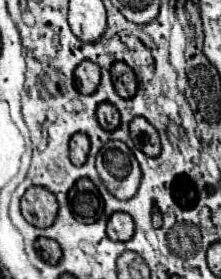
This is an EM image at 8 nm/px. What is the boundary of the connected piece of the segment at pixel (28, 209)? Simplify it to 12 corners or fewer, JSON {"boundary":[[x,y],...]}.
{"boundary":[[33,186],[21,198],[29,224],[49,228],[57,200],[47,188]]}

